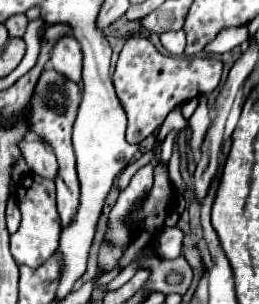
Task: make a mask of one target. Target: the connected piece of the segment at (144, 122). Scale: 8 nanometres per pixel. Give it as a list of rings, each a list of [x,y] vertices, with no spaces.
[[[130,37],[118,57],[114,71],[116,95],[128,115],[126,141],[140,143],[152,135],[166,119],[166,115],[180,103],[192,97],[212,93],[222,77],[222,61],[218,57],[176,57],[160,53],[150,39]]]

